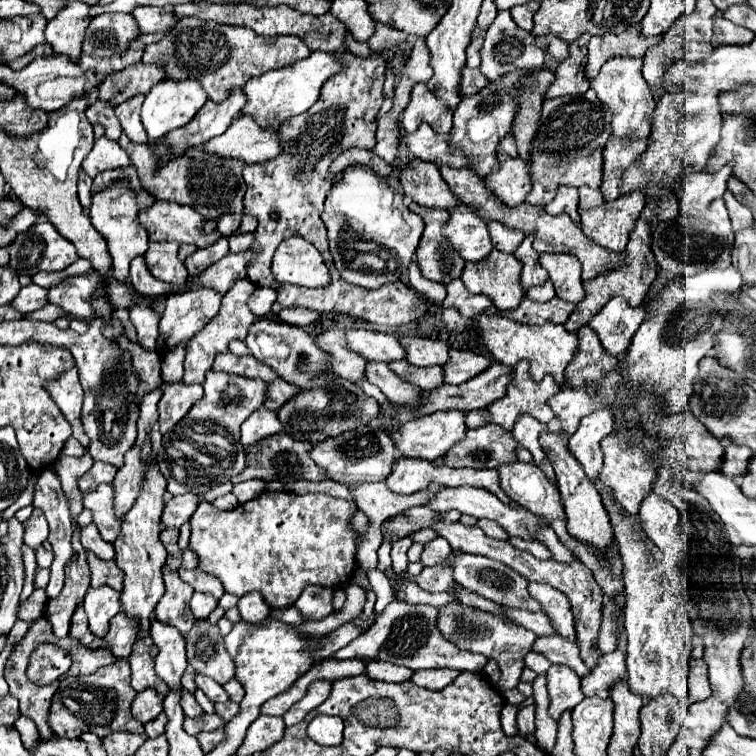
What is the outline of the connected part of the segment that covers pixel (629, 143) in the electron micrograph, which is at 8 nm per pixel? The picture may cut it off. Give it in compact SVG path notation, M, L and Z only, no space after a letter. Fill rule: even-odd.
M610 138L604 150L604 184L600 188L606 200L620 196L622 176L646 152L646 142L648 138Z

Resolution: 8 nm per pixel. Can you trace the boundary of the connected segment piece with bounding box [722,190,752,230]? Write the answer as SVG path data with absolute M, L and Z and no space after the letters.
M730 190L724 192L724 202L726 202L726 208L730 212L730 222L732 222L732 228L734 230L740 230L740 228L746 228L746 226L752 226L752 212L748 206L740 204L734 194L730 194Z

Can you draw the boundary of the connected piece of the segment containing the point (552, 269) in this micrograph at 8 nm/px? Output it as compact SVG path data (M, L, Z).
M546 252L546 254L540 254L540 262L548 270L548 276L556 288L556 296L570 300L574 304L584 298L580 260L574 258L574 254Z

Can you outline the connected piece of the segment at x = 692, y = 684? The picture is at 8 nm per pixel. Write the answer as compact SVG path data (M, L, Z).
M690 660L690 670L688 670L688 700L698 702L698 700L706 700L710 696L710 682L708 682L708 666L706 662L700 660Z

